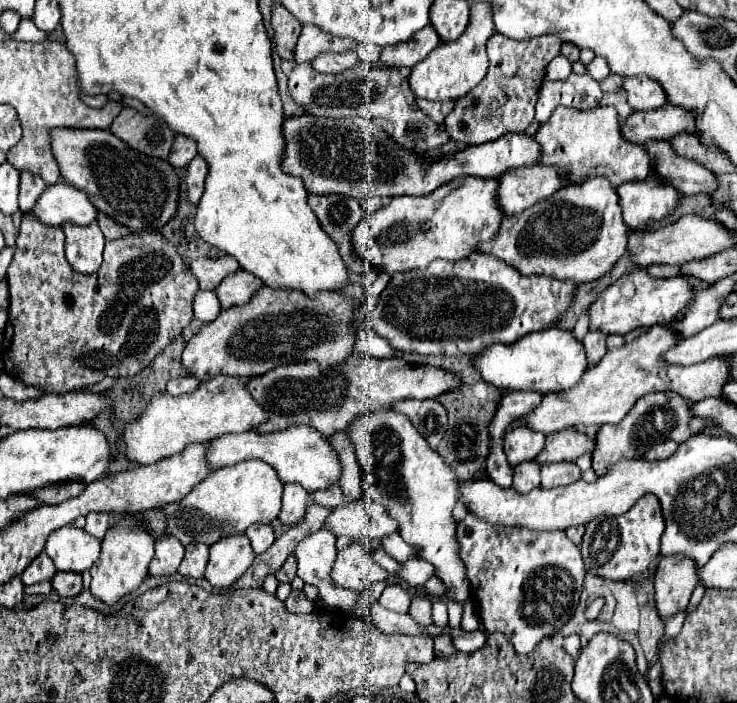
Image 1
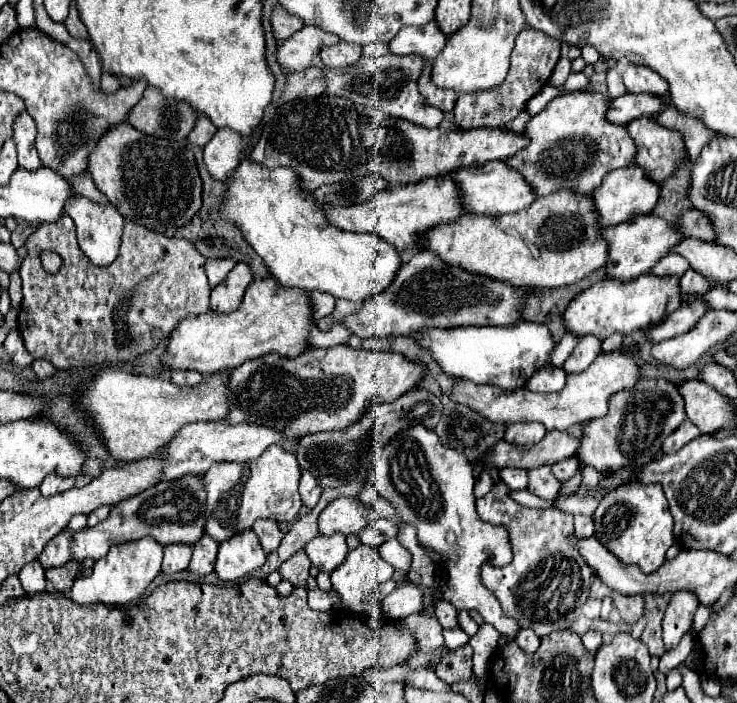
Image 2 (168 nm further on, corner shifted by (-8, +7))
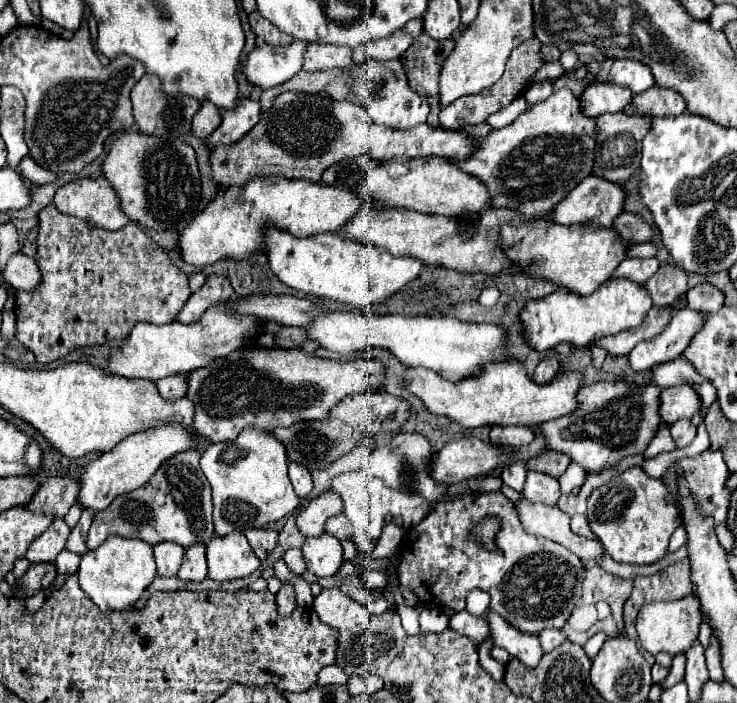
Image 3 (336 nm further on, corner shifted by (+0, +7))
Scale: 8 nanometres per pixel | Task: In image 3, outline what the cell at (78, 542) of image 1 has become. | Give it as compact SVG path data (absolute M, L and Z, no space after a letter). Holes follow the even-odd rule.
M197 448L171 456L169 460L165 460L165 464L161 464L161 468L157 468L153 478L145 486L117 496L113 504L109 504L109 508L97 512L89 528L89 550L95 550L111 534L141 538L153 546L167 540L177 542L183 548L189 548L197 542L207 546L215 536L215 526L211 518L211 490L205 474L201 472L199 456L201 454Z

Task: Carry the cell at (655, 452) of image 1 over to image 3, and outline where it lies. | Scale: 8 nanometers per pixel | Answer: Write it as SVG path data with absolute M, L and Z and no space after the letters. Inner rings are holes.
M679 420L677 424L671 424L671 436L673 436L677 448L683 448L683 446L691 444L695 434L697 434L697 430L691 424L691 420Z

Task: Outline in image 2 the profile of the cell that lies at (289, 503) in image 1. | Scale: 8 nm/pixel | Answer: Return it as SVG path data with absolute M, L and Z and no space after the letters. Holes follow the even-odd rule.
M307 470L301 472L299 494L301 494L303 506L307 506L307 508L313 508L313 506L317 504L319 496L321 496L321 488L319 488L319 484L317 484L317 478L315 478L311 472L307 472Z

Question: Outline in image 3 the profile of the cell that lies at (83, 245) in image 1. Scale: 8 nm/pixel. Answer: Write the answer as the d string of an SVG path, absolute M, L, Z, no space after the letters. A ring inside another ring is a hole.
M105 176L81 178L81 180L59 186L55 192L55 206L61 214L69 214L69 216L87 220L91 224L97 224L97 226L109 228L109 230L117 230L117 228L123 228L129 224L127 214L121 210L121 200Z

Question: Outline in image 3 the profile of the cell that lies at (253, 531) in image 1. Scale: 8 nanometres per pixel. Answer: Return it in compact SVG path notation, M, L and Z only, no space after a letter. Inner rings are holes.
M249 528L245 530L245 536L259 560L265 560L277 546L277 532L269 528Z

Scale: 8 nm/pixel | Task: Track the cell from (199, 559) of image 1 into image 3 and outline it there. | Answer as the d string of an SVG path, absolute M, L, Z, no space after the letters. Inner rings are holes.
M193 544L191 548L185 550L183 564L181 564L177 576L181 580L191 580L191 582L203 582L207 578L207 560L205 560L203 544Z

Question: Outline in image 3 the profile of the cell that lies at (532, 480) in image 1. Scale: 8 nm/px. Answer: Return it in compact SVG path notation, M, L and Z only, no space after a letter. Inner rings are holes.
M529 470L523 496L529 502L541 502L541 504L551 504L553 506L553 504L557 504L559 496L561 496L559 482L553 476L547 476L547 474Z

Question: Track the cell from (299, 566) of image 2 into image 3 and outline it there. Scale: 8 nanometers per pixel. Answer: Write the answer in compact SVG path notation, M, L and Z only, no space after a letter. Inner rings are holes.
M283 584L281 590L277 592L277 612L279 616L289 616L295 610L295 594L289 584Z

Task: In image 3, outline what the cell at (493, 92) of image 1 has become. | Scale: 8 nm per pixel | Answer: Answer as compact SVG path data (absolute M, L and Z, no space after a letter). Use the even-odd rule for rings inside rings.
M533 38L533 40L525 40L517 50L511 52L511 58L509 58L509 62L507 62L507 66L505 66L505 74L503 74L491 88L487 88L487 90L483 90L483 92L479 92L479 94L461 96L459 100L455 100L453 104L449 104L447 108L441 110L441 114L439 114L441 126L447 128L447 130L459 130L459 128L463 128L463 126L467 126L467 124L479 124L479 122L485 122L489 114L499 112L501 108L509 106L519 94L525 92L529 76L531 76L535 70L541 68L543 60L541 60L539 50L541 50L541 42L539 42L537 38Z

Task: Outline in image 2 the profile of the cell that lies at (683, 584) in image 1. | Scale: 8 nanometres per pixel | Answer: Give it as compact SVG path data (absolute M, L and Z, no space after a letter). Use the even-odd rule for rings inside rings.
M679 590L671 596L671 602L663 616L663 642L665 648L673 648L681 636L691 628L693 614L699 600L689 590Z

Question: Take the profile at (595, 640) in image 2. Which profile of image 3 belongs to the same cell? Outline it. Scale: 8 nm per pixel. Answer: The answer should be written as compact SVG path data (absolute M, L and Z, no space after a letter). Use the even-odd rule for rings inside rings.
M599 632L599 634L595 634L593 638L589 638L587 640L587 644L583 646L585 648L585 652L587 652L587 656L589 658L595 658L597 654L599 654L599 650L601 650L601 646L603 646L603 642L607 640L607 634L603 634L603 632Z

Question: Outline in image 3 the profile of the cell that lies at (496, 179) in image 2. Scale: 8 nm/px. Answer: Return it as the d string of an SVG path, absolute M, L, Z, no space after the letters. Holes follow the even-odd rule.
M393 158L363 176L363 180L357 184L357 188L351 188L351 192L355 192L363 200L363 204L411 208L423 214L439 216L461 216L463 212L479 214L483 208L489 206L489 194L485 184L441 158Z

